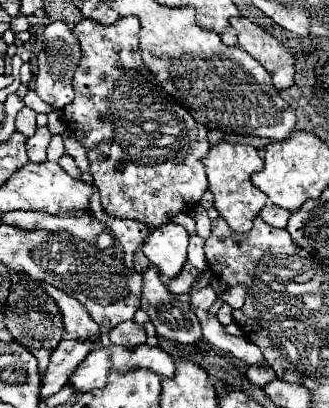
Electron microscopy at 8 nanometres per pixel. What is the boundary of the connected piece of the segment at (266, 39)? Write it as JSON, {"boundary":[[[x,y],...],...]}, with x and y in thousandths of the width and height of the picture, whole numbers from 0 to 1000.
{"boundary":[[[711,42],[699,47],[699,61],[723,81],[723,110],[784,145],[827,184],[833,213],[869,218],[894,203],[894,145],[857,105],[748,42]]]}

